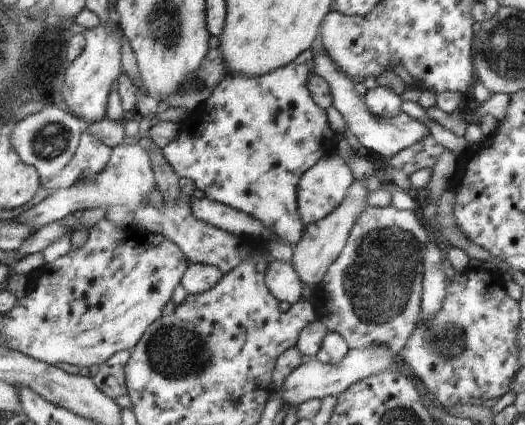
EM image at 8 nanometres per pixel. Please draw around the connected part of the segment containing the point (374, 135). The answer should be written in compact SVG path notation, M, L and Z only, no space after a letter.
M327 52L324 55L315 55L315 74L324 78L327 84L329 84L332 94L332 105L342 114L348 130L351 134L357 136L357 140L361 142L365 153L386 161L430 134L430 129L425 123L410 117L406 113L393 118L387 116L376 117L366 107L364 97L359 96L354 90L354 86L357 83L353 82L351 77L338 68L337 62Z

